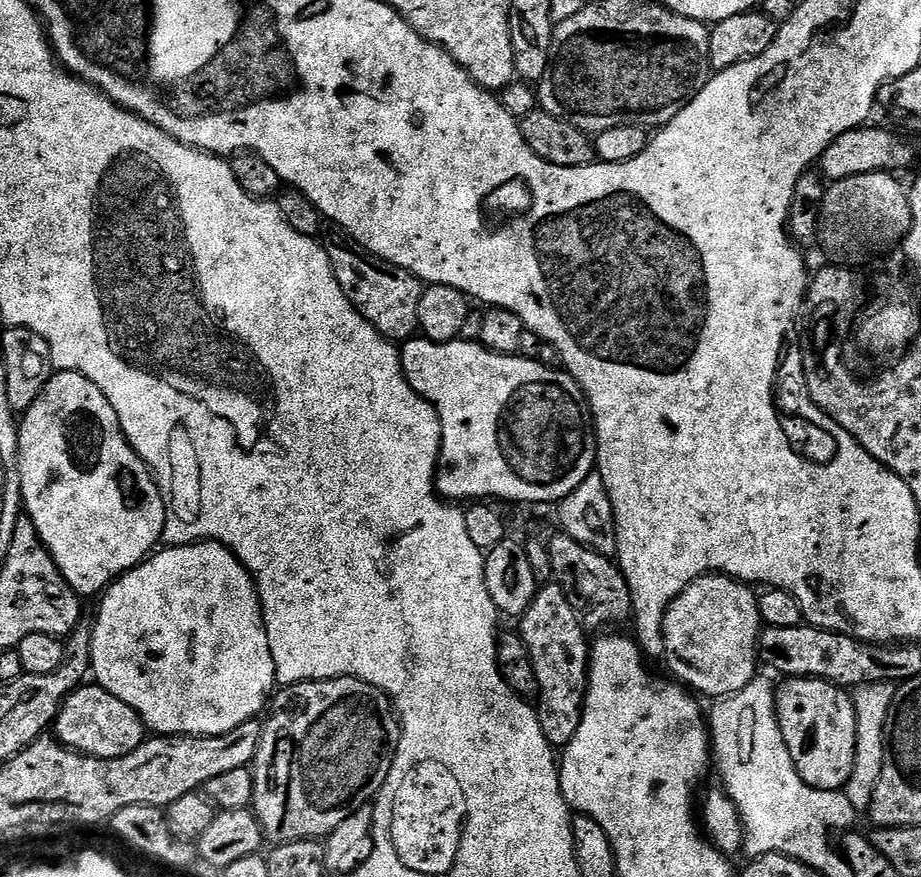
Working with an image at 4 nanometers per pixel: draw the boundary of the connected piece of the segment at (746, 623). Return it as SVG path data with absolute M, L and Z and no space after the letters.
M723 574L700 576L664 614L662 645L671 675L701 697L732 696L757 679L761 631L760 602L749 585Z

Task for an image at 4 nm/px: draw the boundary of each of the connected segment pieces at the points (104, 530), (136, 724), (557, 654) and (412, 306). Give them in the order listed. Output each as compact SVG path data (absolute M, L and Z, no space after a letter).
M57 371L53 374L46 382L42 394L38 394L35 402L28 407L27 412L23 413L18 424L18 435L20 437L20 498L23 511L34 522L41 542L47 546L58 570L77 594L87 598L95 592L103 593L113 580L119 580L125 572L129 572L138 564L143 564L152 555L154 549L161 543L164 534L168 505L164 503L164 496L156 484L156 477L148 469L146 462L142 462L140 455L128 445L126 434L118 422L118 414L114 414L114 406L110 406L106 394L102 394L102 390L98 390L98 386L94 386L90 378L77 372Z
M88 682L64 699L60 713L56 716L54 736L64 747L73 748L75 752L113 760L138 750L138 746L142 746L146 739L146 729L140 715L126 706L122 698L114 698L114 694L110 694L99 684Z
M555 582L545 583L539 589L534 598L534 602L524 611L524 615L519 617L518 633L524 640L526 650L529 651L533 660L534 674L537 675L538 690L538 715L542 734L546 734L546 742L550 742L553 749L563 750L568 743L578 734L578 726L582 722L584 713L584 699L588 693L588 662L590 659L590 640L587 640L586 629L581 617L574 609L573 601L569 593L565 592L559 584Z
M335 226L323 229L322 243L332 263L334 274L338 278L338 286L350 298L350 302L387 340L403 342L417 335L420 319L418 306L422 282L413 272L394 266L390 261L376 256L366 246L362 246L349 236L347 232Z

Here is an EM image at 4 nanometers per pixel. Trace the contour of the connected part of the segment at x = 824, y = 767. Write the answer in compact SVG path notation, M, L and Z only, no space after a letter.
M788 678L783 683L776 688L776 717L798 774L818 790L841 791L851 777L855 762L855 706L852 705L851 695L825 680Z

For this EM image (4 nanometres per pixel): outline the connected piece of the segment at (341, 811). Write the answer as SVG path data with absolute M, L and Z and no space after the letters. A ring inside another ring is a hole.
M343 676L333 680L307 680L301 684L289 684L281 687L271 701L270 712L271 708L272 717L268 721L266 719L263 721L256 759L250 765L252 781L254 782L254 794L250 805L251 811L256 813L258 822L264 831L265 841L271 842L273 845L289 844L299 840L327 838L336 827L341 826L342 822L346 821L346 818L354 814L360 807L373 803L385 791L386 785L389 783L388 775L400 745L400 722L393 705L388 697L372 684L362 682L353 676ZM288 740L293 744L292 752L288 752Z

